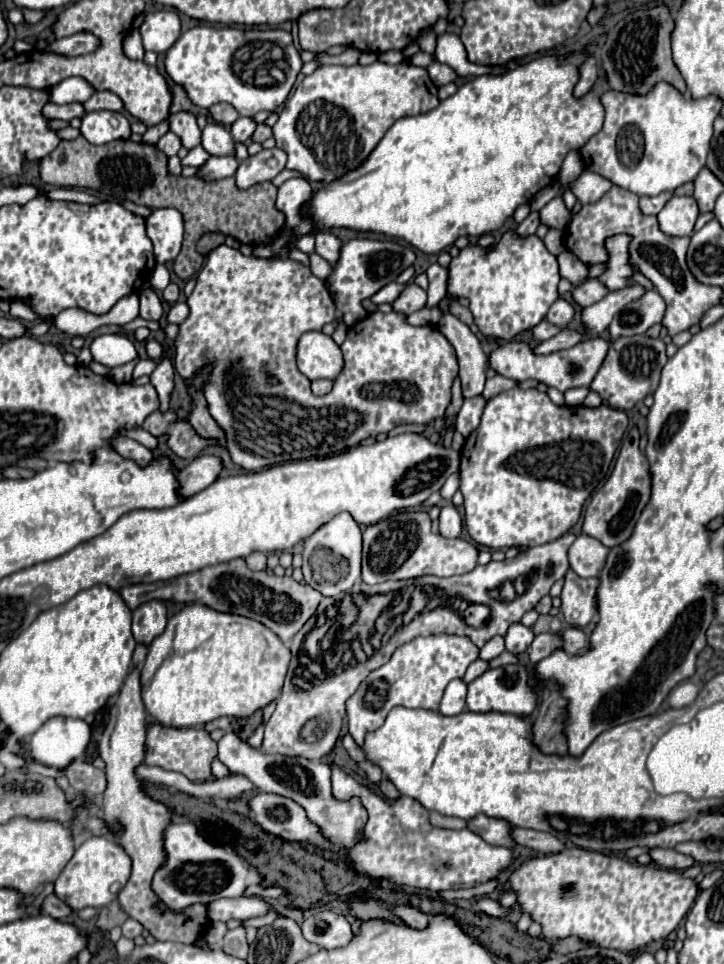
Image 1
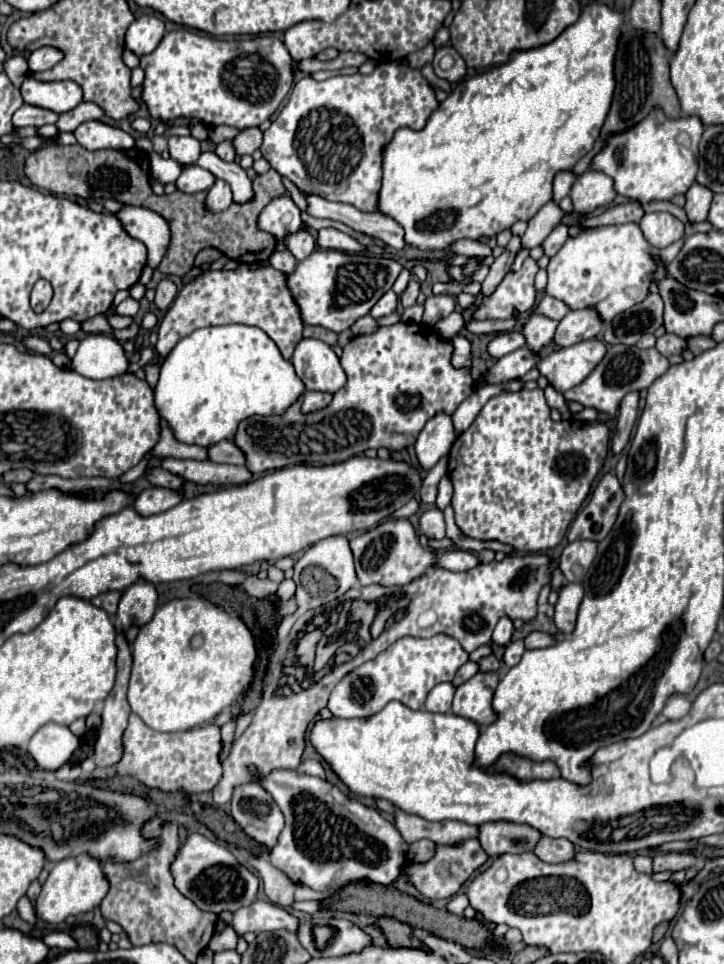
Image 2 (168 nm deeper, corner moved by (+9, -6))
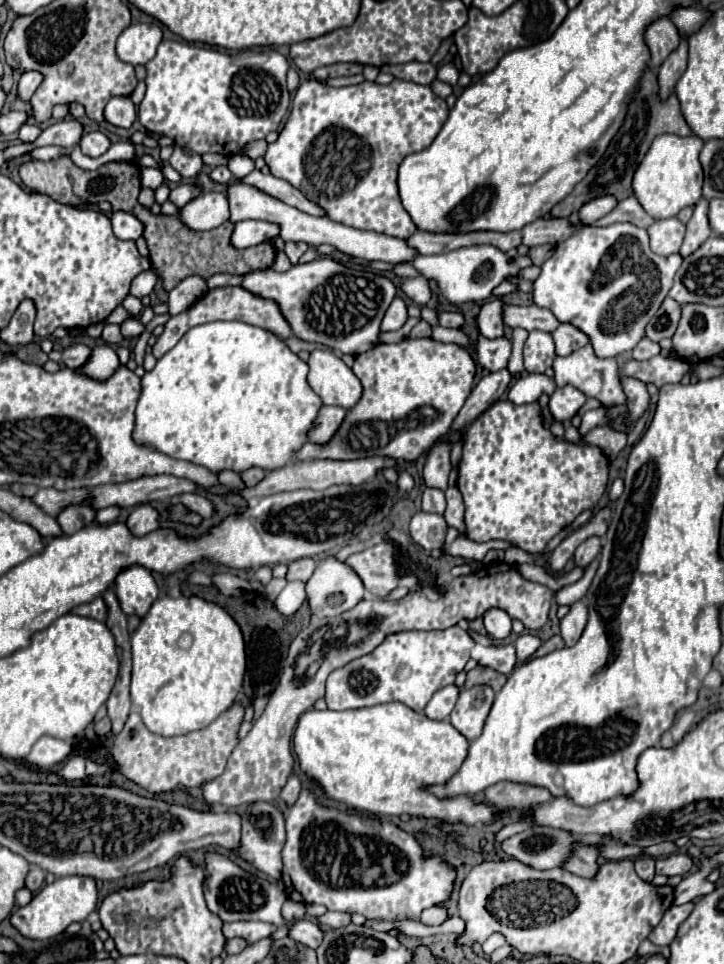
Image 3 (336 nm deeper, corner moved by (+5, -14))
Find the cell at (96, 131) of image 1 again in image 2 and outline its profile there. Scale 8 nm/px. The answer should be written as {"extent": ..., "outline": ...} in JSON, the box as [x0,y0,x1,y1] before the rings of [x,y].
{"extent":[75,120,135,150],"outline":[[[99,120],[83,122],[75,130],[75,138],[87,150],[103,150],[103,148],[129,150],[129,148],[135,146],[135,140],[127,132],[113,128],[113,126],[107,126]]]}

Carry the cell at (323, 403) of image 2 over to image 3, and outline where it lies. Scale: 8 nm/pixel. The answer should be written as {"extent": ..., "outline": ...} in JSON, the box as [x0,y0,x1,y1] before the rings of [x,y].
{"extent":[307,406,347,442],"outline":[[[321,406],[317,418],[313,420],[313,426],[307,432],[307,438],[311,442],[327,442],[331,434],[339,428],[339,422],[345,418],[347,410],[341,406]]]}

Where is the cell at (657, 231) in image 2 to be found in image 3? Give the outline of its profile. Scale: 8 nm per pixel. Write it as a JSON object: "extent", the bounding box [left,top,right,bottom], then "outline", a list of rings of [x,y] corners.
{"extent":[649,218,685,256],"outline":[[[665,218],[655,220],[649,226],[649,238],[651,238],[651,250],[661,256],[669,256],[679,252],[685,236],[685,224],[677,218]]]}

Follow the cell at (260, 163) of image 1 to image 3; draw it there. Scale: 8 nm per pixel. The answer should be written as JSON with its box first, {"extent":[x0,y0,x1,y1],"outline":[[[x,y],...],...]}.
{"extent":[181,192,229,230],"outline":[[[205,192],[181,208],[181,218],[191,230],[213,230],[229,220],[229,202],[223,192]]]}

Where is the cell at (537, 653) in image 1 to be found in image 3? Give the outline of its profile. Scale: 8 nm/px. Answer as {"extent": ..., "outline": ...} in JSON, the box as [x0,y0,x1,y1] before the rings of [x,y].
{"extent":[479,644,517,674],"outline":[[[507,644],[507,646],[489,646],[485,656],[479,660],[479,664],[491,666],[493,670],[497,670],[501,674],[511,674],[515,664],[517,664],[515,646],[513,644]]]}

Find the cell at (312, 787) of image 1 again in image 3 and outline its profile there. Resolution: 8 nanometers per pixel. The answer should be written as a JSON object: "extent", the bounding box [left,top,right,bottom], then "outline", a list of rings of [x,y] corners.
{"extent":[283,788,455,920],"outline":[[[303,788],[297,802],[287,806],[287,842],[283,846],[283,882],[287,896],[303,904],[323,904],[327,910],[359,912],[365,918],[385,920],[417,920],[421,912],[449,898],[453,890],[455,870],[441,858],[425,858],[415,838],[395,824],[385,820],[369,820],[363,816],[347,814],[337,808],[329,808],[317,802],[317,796]]]}

